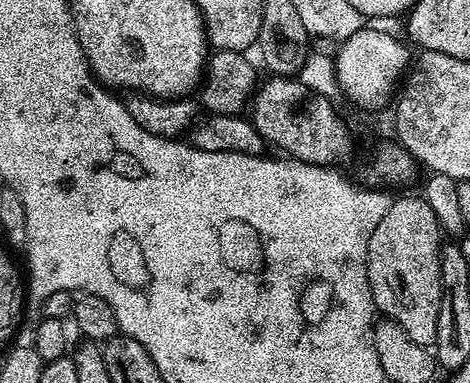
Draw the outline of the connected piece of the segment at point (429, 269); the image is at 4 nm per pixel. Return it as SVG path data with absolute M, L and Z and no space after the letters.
M419 194L393 198L368 246L368 280L375 310L402 325L423 347L435 344L438 333L441 246L438 217Z

